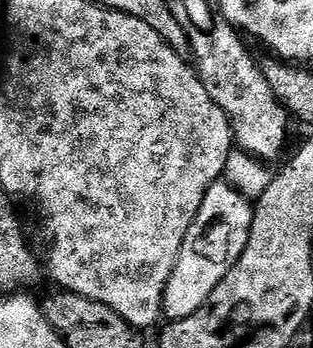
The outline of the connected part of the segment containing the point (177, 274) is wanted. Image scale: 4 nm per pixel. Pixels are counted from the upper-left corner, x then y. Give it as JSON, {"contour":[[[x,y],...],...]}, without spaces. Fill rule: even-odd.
{"contour":[[[226,180],[214,182],[209,192],[205,192],[205,200],[189,228],[189,236],[185,236],[185,244],[181,244],[181,256],[165,288],[163,313],[171,322],[181,320],[185,316],[193,316],[193,312],[197,312],[197,308],[201,308],[201,304],[205,304],[209,296],[213,296],[213,288],[217,288],[217,284],[221,284],[221,280],[229,276],[233,264],[237,264],[241,252],[245,252],[245,244],[249,244],[249,232],[254,215],[252,199],[246,198],[238,188]]]}

